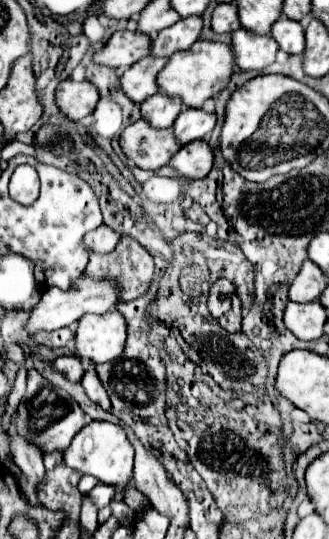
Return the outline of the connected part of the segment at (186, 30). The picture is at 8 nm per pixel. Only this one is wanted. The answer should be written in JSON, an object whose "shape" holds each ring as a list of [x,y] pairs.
{"shape":[[[192,16],[162,30],[152,42],[152,56],[172,56],[174,52],[188,50],[202,32],[202,16]]]}

